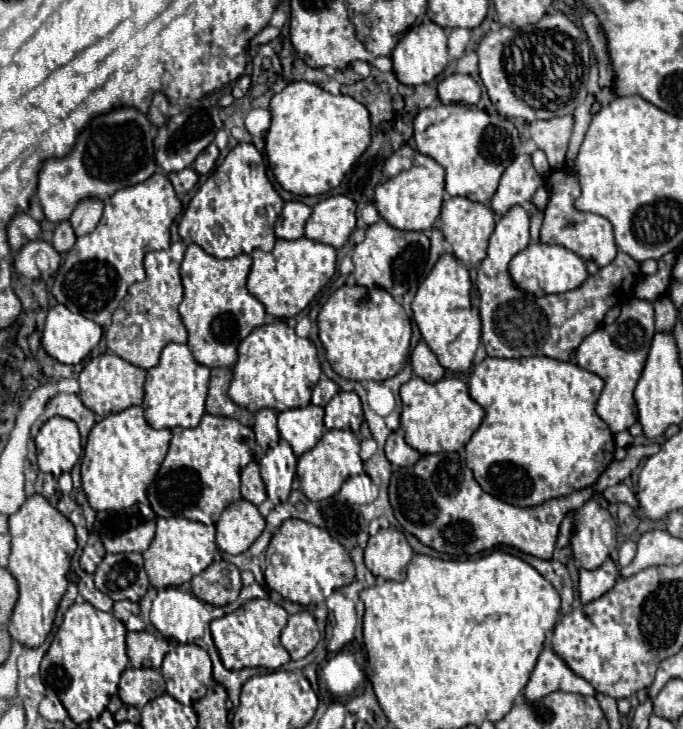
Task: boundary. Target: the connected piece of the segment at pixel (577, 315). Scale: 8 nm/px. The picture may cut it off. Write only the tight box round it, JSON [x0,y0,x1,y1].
[476,207,642,361]

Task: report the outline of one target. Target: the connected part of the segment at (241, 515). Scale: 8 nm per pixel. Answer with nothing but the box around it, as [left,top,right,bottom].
[216,499,264,555]

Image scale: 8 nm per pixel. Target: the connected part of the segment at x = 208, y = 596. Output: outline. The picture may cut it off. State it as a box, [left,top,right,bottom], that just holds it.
[192,561,242,605]

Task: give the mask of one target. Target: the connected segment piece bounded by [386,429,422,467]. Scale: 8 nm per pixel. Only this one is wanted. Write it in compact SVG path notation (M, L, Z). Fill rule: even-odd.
M398 429L386 441L386 457L396 467L408 467L408 465L414 465L422 455L404 441L402 431Z

